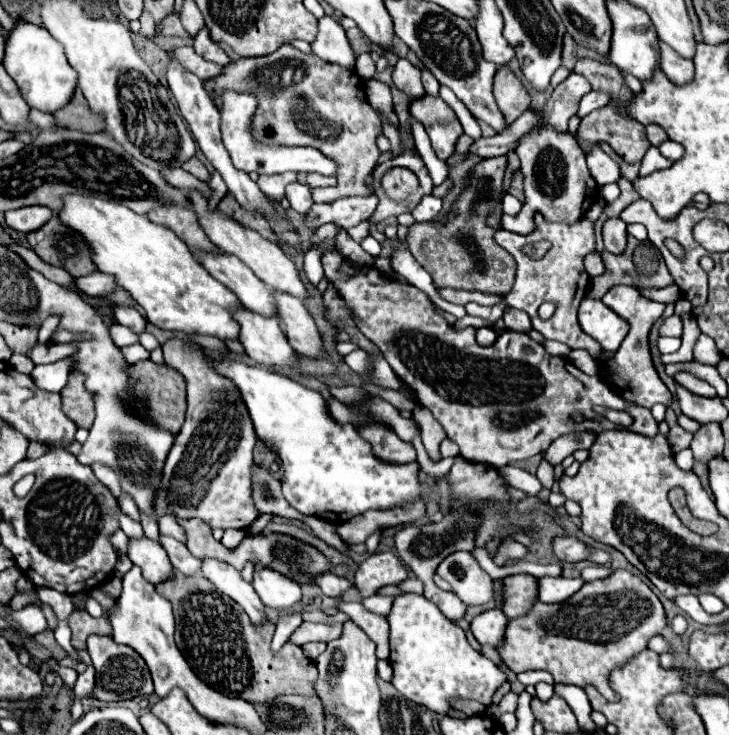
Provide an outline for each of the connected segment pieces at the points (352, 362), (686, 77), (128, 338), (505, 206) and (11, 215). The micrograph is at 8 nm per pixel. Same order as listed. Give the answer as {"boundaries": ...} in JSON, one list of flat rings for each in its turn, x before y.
{"boundaries":[[[354,349,352,353,346,355,348,367,350,367,352,371,356,371,356,373,362,373,364,367,368,367,368,365,366,365,366,355,368,355,368,353,366,353,364,349]],[[660,43,662,49,662,71,666,77,676,85,688,85,694,77,694,63,690,59,682,59,672,47,666,43]],[[112,325,110,329,110,335,114,339,114,343,118,347,126,347,126,345,132,345,132,343,138,343,138,335,134,331,130,331,128,327,122,327,122,325]],[[504,195,504,201,502,201,502,211,506,215,518,215,522,209,522,201,516,199,514,195]],[[20,207,16,211,6,211,6,223,22,233,40,229,54,215,48,207]]]}

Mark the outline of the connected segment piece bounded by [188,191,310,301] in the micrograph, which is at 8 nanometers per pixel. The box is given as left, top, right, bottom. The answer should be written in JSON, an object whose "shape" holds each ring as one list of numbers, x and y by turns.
{"shape":[[190,191,190,193,188,193,188,199,192,201,192,207,194,207,196,215,198,215,198,221,200,221,200,225,204,227,208,239,210,239,214,245,218,245,224,253,236,255,242,263,246,263,246,265,256,273,256,277,260,277,260,279,262,279,266,285,270,285,272,289,282,291,282,293,288,293,288,295,294,295,294,297,300,299,300,301,308,301,308,299,310,299,308,289,306,289,306,285,302,283,296,265,292,263,292,259,290,259,276,243,272,243,272,241,260,237,256,231,252,231,252,229,248,229,248,227,242,227,240,223,232,221,230,217,226,217,226,215,222,215,222,213,218,213,218,211,208,211,208,207,206,207,208,201,206,201,200,193]]}

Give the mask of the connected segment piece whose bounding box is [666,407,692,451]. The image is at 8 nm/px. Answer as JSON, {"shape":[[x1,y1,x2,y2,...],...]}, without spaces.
{"shape":[[668,407,666,409,666,423,670,425,670,433,668,433,668,443,674,451,680,451,680,449,686,449,690,447,690,441,692,441,692,433,684,431,678,421,676,421,676,413]]}

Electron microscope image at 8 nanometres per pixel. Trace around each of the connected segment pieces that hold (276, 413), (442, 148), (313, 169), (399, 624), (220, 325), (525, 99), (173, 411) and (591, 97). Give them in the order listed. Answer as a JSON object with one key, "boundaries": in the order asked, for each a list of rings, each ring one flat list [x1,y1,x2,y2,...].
{"boundaries":[[[214,359,212,365,220,375,230,377,238,385,258,437,270,449,274,449,282,459,282,467,284,467,282,493,286,501,302,515,318,515,324,521,334,521,340,525,372,509,382,511,422,499,424,485,420,481,418,461,396,465,396,463,380,461,380,457,374,457,372,445,368,445,368,441,364,441,352,425,340,425,338,421,334,421,334,417,328,413,326,399,320,393,300,385,290,377,284,377,276,371,266,371,262,367,250,367,230,359]],[[430,95,412,101,408,109,410,115,424,125,438,159,446,161,454,153,456,139,462,135,462,125,458,117,440,97]],[[226,91,222,97,222,141,232,157,234,167,252,173,256,171,258,175,272,175,272,173,284,173,284,171,298,171,298,173,322,173,322,175,336,175,336,161,332,157,324,157,318,149,312,147,268,147,260,145,252,139,248,123,252,113,256,111,256,99,252,95,242,95,234,91]],[[416,593,396,595,392,609,386,615,386,621,390,625,390,657,388,659,394,669,390,683,404,697,428,707,430,711,448,715,450,711,454,711,452,707,454,699,474,699,474,701,480,701,482,705,490,705,492,695,506,681,506,673,500,667,496,667,490,659,486,659,482,653,472,649,472,645,466,639,466,633,454,621,444,617,444,613,424,595,416,595]],[[68,195,64,197,64,207,58,211,64,225,76,229,92,249,92,261,96,261,102,273,110,273,116,277,116,283,126,289,134,301,146,311,146,317,152,325,170,331,182,331,186,335,210,335,222,341,238,341,240,325,236,325,234,315,236,311,244,309,238,297,226,289,226,285,218,283,202,265,200,261,188,251,186,243,178,239,174,231,168,227,156,225,132,209,118,205,114,201,94,199,94,197,80,197]],[[498,67,496,71,494,97,508,123,518,119,530,105,530,97,524,85,520,83,520,79,516,79,516,75,508,67]],[[150,359,130,365,130,377,136,381,136,389,138,389,136,399,132,401,136,411,142,417,152,419,156,425,160,425,172,433,178,433,184,423,184,413,186,413,184,377,180,377,180,373,176,373,176,369,172,369,168,365,156,365]],[[590,91,590,93,586,93,584,97,582,97,582,101,580,101,580,107,578,107,578,117,582,119,584,115,588,115,590,111,594,111,596,107,602,107,602,105,606,105,610,101,610,97,606,95,606,93,596,93,596,91]]]}

